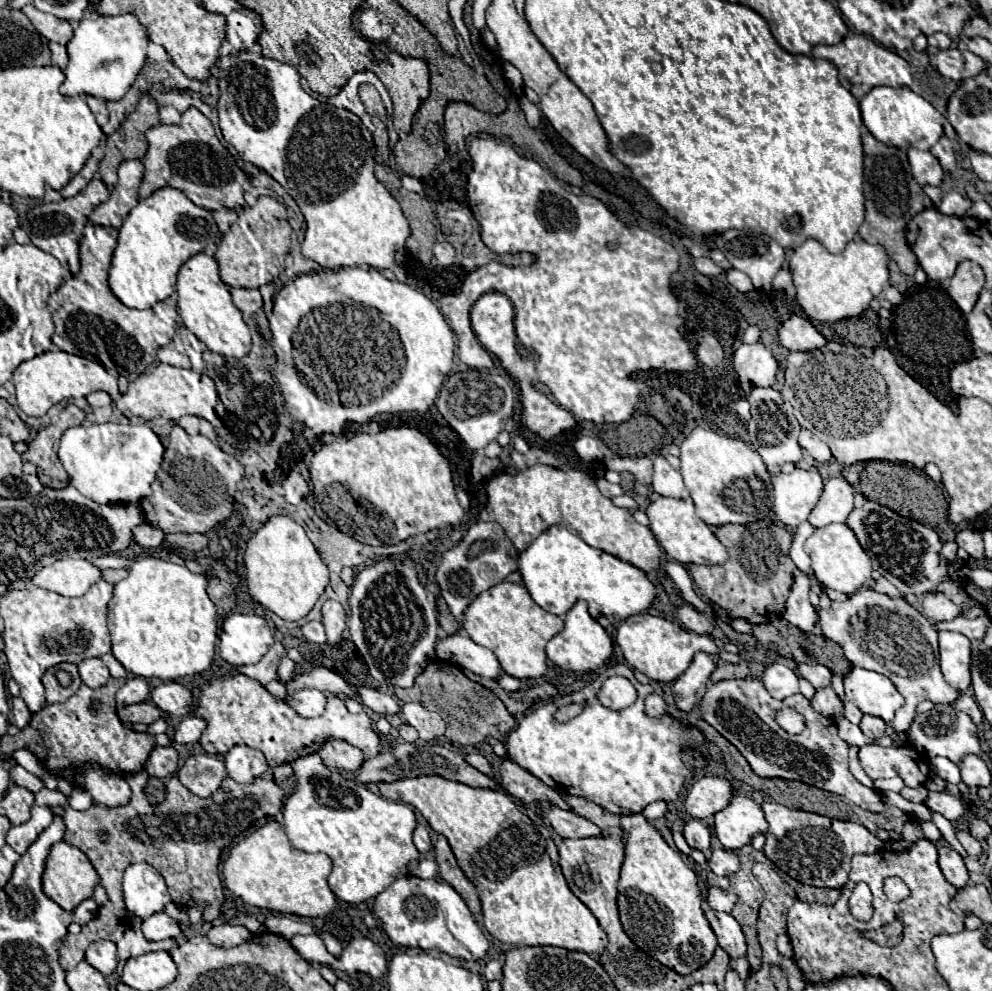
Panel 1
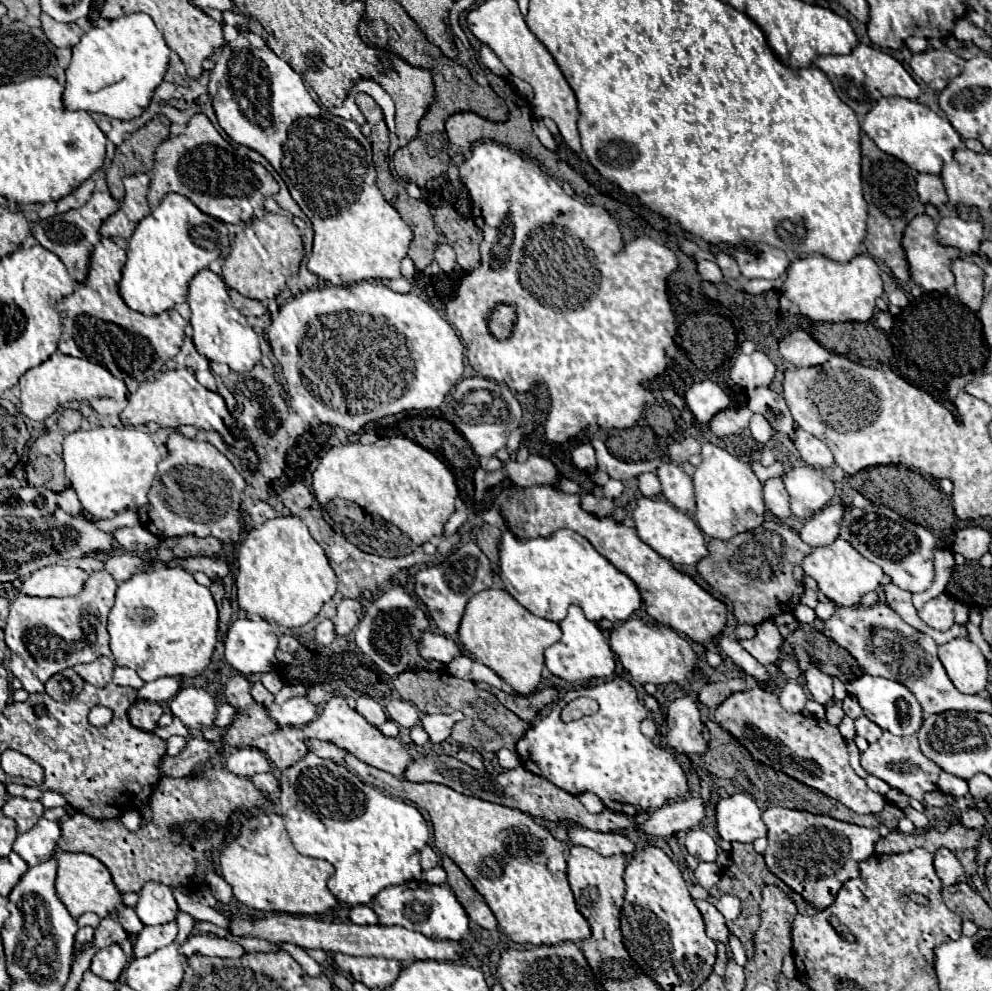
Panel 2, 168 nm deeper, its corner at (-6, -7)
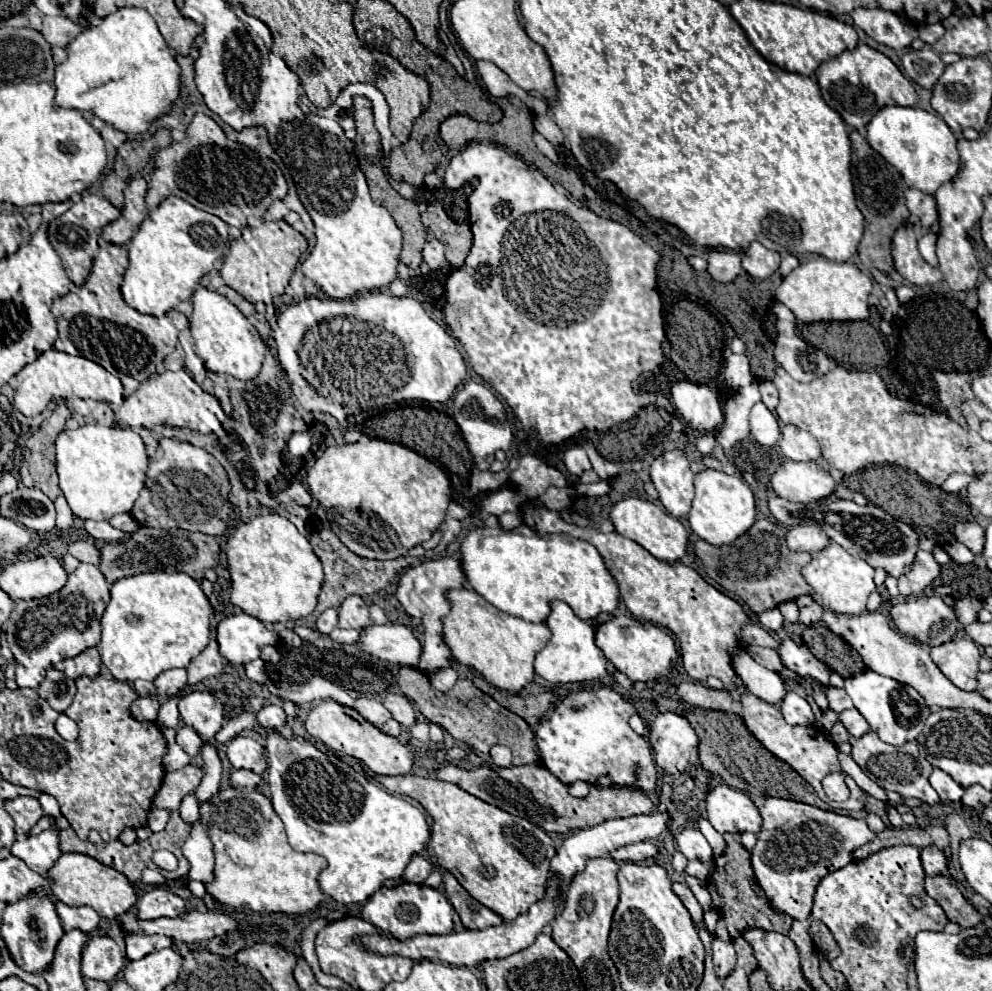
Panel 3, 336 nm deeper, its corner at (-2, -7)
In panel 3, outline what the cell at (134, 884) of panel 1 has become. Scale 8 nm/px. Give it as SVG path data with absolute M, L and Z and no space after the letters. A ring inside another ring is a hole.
M152 888L138 898L136 908L140 920L176 918L184 910L184 900L166 888Z

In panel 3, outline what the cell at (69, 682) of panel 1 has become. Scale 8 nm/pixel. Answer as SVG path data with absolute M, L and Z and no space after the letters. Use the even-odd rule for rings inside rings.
M50 668L46 672L44 682L38 688L38 694L58 712L64 712L70 704L72 698L76 694L76 684L72 678L68 678L66 674L62 674L60 670Z

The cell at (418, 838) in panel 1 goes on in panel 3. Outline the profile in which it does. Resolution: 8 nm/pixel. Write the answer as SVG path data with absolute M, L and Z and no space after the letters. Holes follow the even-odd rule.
M414 856L412 862L408 864L408 868L404 870L404 880L406 882L416 882L416 884L424 884L424 880L428 878L428 874L434 870L434 864L428 862L424 856Z

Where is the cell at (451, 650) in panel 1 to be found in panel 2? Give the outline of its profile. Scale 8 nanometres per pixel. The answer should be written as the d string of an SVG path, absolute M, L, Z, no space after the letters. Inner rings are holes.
M426 632L418 636L418 654L422 654L422 658L426 660L438 660L442 664L448 664L454 656L460 656L462 650L448 636Z

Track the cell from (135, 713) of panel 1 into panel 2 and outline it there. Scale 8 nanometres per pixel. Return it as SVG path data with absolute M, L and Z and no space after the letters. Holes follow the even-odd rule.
M146 700L134 702L128 710L130 722L142 730L154 730L160 716L162 716L162 706L156 702L146 702Z

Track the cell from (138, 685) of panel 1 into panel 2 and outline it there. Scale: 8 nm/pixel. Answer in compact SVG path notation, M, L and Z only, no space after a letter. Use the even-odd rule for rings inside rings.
M166 676L166 678L158 678L154 682L148 682L138 690L138 700L166 702L166 700L174 698L174 694L182 688L182 682L184 682L182 676Z

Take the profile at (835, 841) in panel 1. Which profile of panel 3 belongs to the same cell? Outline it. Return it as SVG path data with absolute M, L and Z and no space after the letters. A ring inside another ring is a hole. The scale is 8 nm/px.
M766 798L760 816L764 822L752 850L752 868L758 886L770 898L774 910L796 920L806 920L810 916L820 880L850 864L854 860L852 852L876 838L864 820L784 798Z

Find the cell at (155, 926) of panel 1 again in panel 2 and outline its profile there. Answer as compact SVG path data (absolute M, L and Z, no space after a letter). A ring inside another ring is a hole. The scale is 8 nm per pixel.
M168 922L160 926L144 926L144 930L134 938L134 956L148 956L158 948L164 948L176 940L178 924Z

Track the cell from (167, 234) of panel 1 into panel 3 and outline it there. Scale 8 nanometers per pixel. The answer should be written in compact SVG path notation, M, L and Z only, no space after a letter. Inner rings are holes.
M168 196L140 224L136 236L128 242L130 266L124 274L122 296L128 306L142 314L162 316L178 302L190 300L200 278L208 274L214 260L220 258L228 242L228 224L218 216L194 208L182 198Z

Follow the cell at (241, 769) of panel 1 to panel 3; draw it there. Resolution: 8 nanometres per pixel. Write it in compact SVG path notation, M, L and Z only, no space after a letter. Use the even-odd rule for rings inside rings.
M236 736L230 744L228 744L228 760L232 764L232 768L240 770L252 770L256 774L262 774L266 770L266 752L264 746L252 738L246 736Z

